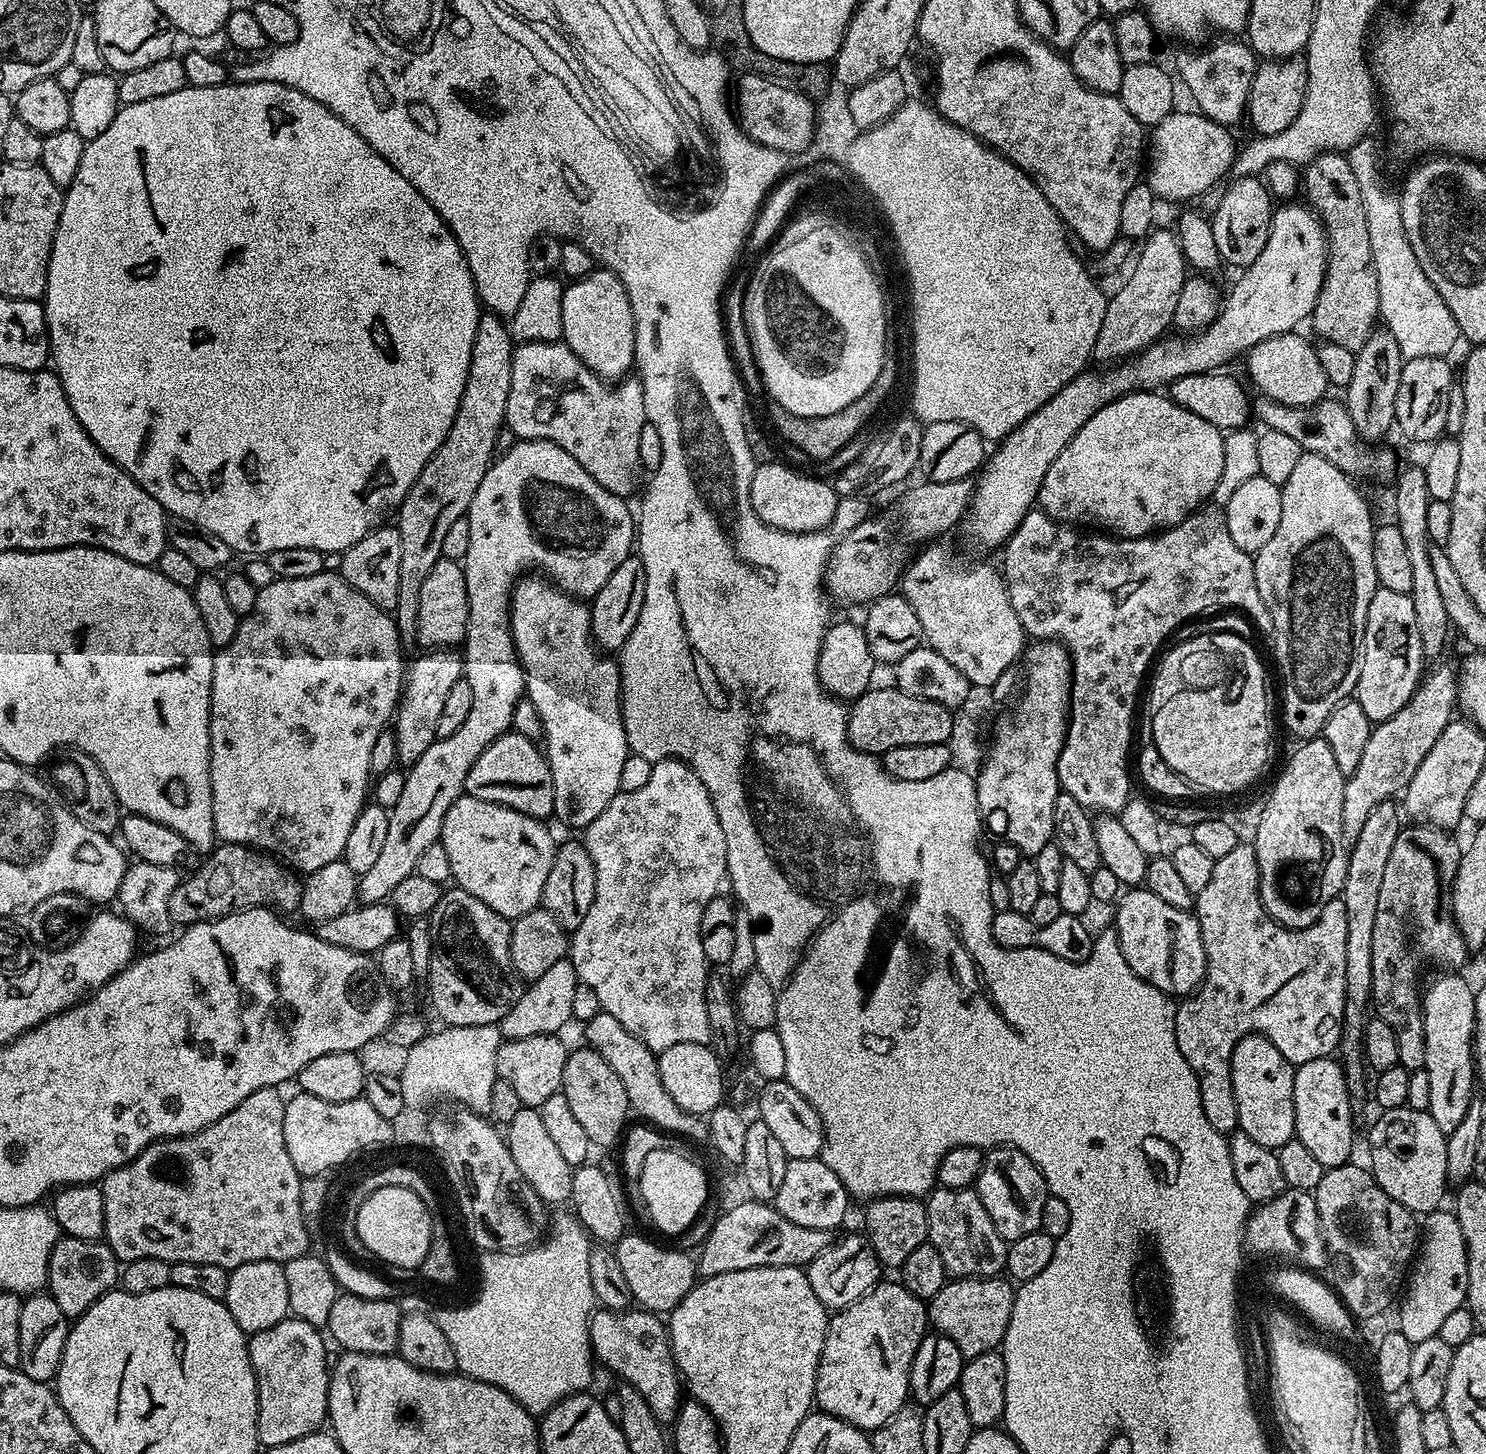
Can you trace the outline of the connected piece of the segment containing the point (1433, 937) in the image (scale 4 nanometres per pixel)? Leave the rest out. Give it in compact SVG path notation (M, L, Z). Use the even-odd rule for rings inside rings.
M1413 823L1401 827L1394 846L1390 849L1390 858L1386 870L1382 873L1382 886L1378 890L1378 914L1374 917L1374 946L1372 947L1372 999L1375 1019L1386 1022L1394 1030L1398 1041L1399 1064L1408 1072L1416 1072L1426 1062L1426 1034L1424 1033L1424 1001L1420 967L1424 960L1428 964L1441 964L1441 969L1460 970L1469 950L1464 936L1458 930L1456 919L1446 897L1460 861L1461 845L1456 845L1451 831L1433 828L1430 824Z

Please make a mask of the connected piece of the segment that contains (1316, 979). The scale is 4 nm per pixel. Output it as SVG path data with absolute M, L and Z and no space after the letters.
M1241 842L1230 850L1230 854L1222 854L1214 866L1214 874L1210 874L1210 882L1201 892L1194 896L1194 915L1202 930L1202 946L1206 950L1206 970L1204 981L1190 996L1185 996L1176 1004L1176 1037L1178 1050L1186 1062L1190 1062L1190 1070L1194 1070L1194 1078L1198 1078L1198 1094L1202 1094L1202 1114L1206 1114L1206 1122L1214 1126L1214 1130L1231 1134L1238 1128L1238 1110L1234 1102L1234 1086L1232 1085L1232 1051L1243 1036L1259 1034L1274 1042L1282 1054L1294 1066L1314 1062L1323 1056L1331 1057L1340 1047L1340 1035L1344 1025L1344 1003L1346 1002L1346 906L1343 899L1332 900L1322 910L1322 914L1310 926L1305 928L1287 928L1266 914L1260 901L1260 875L1256 869L1256 849L1251 843Z

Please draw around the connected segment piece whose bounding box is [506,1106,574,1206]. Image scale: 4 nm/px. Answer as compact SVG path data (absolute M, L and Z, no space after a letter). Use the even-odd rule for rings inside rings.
M521 1106L518 1115L506 1126L506 1139L522 1178L530 1182L530 1190L534 1190L534 1194L538 1194L538 1198L544 1201L545 1205L567 1205L572 1198L574 1165L566 1162L566 1157L556 1149L550 1133L542 1123L542 1114L537 1109Z

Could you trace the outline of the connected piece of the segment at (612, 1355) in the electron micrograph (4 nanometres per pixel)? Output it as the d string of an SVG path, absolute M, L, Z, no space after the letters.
M597 1307L588 1321L588 1337L592 1343L590 1352L595 1359L597 1356L602 1363L608 1364L609 1370L614 1375L621 1376L619 1379L623 1383L634 1386L634 1390L638 1390L638 1394L642 1394L642 1398L646 1398L646 1402L650 1402L650 1410L654 1410L654 1414L660 1421L675 1421L682 1403L682 1381L680 1371L676 1368L676 1363L672 1357L672 1347L668 1341L668 1329L665 1321L657 1313L647 1310L612 1312L609 1308Z

